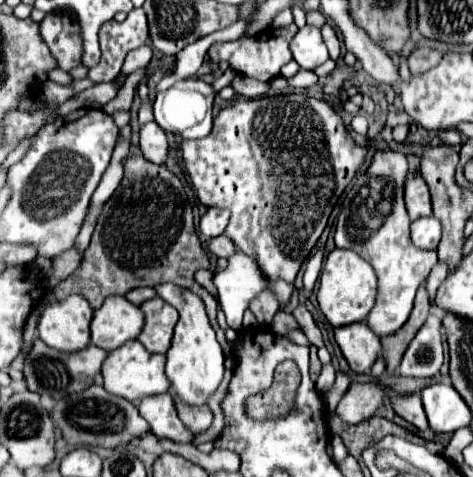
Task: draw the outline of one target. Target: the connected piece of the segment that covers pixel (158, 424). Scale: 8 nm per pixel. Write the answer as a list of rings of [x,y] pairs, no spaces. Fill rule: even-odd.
[[[171,393],[145,397],[139,405],[141,417],[149,423],[149,429],[159,439],[171,439],[175,443],[191,443],[193,435],[185,429],[185,425],[177,417],[177,409]]]

